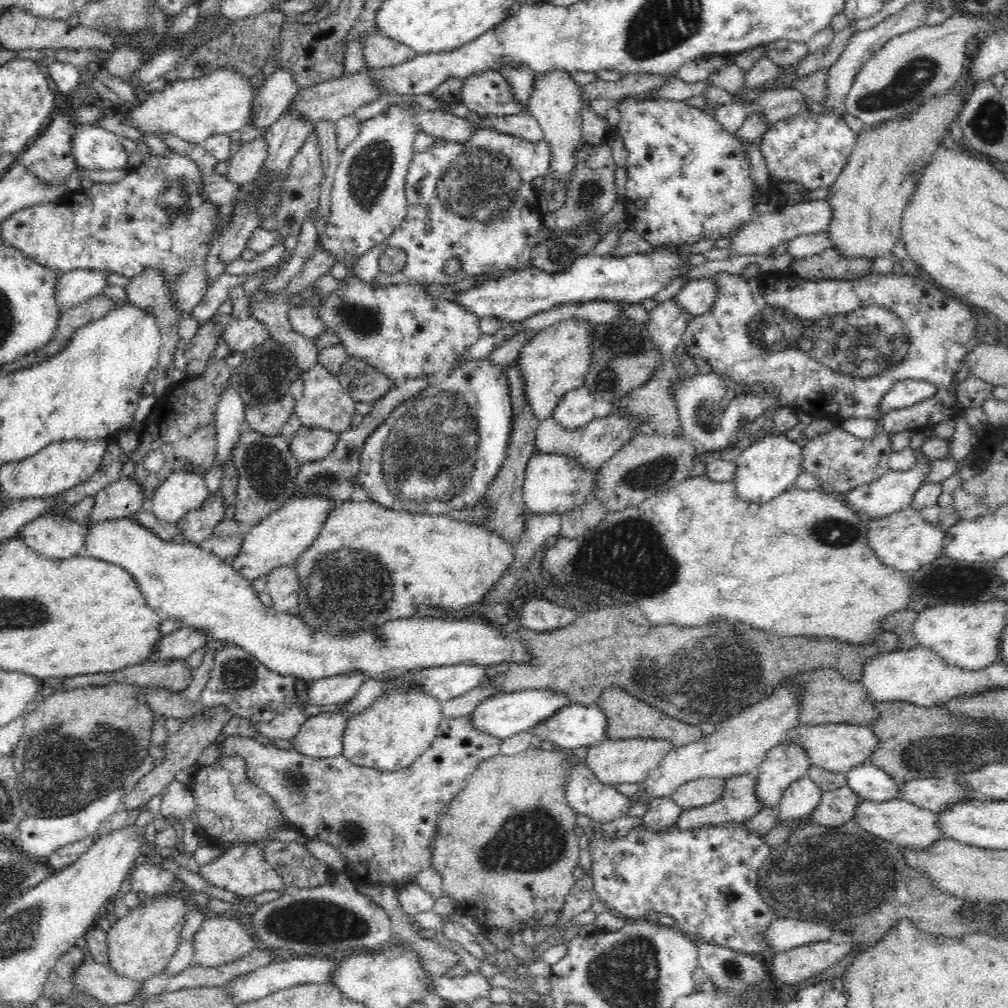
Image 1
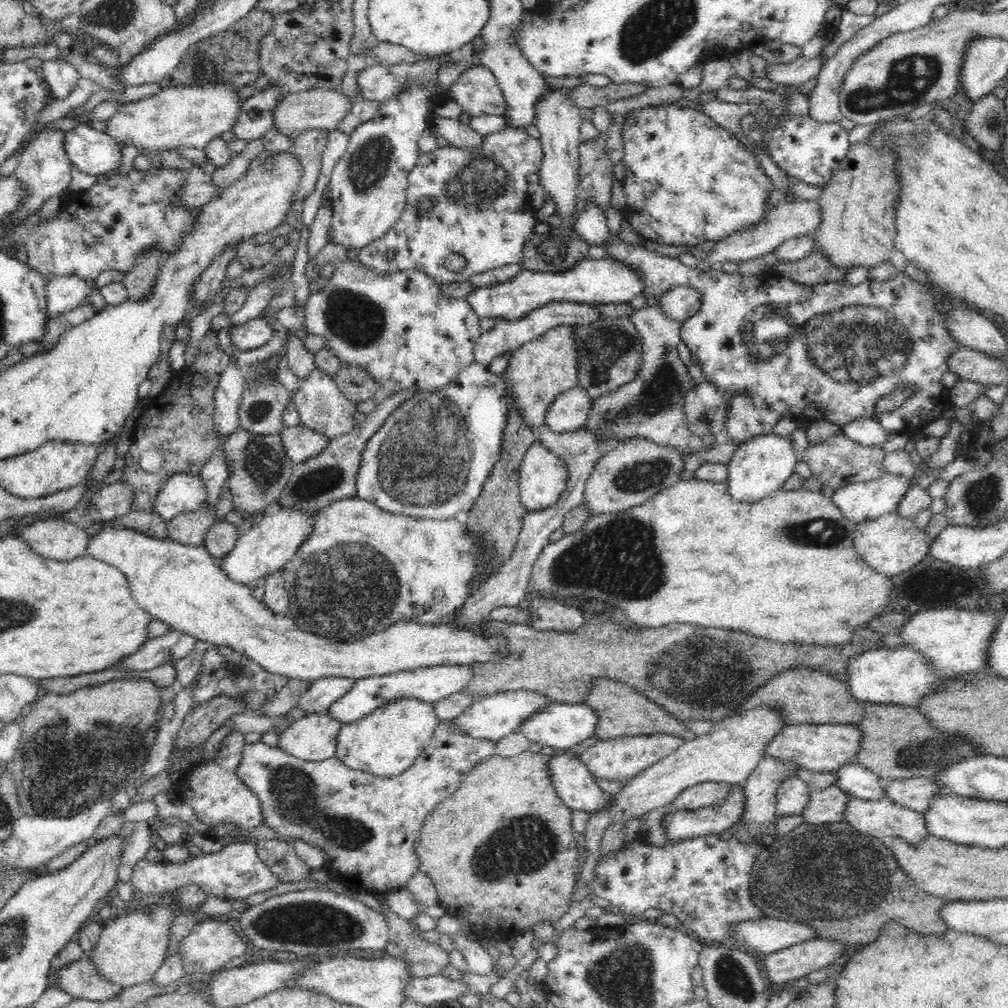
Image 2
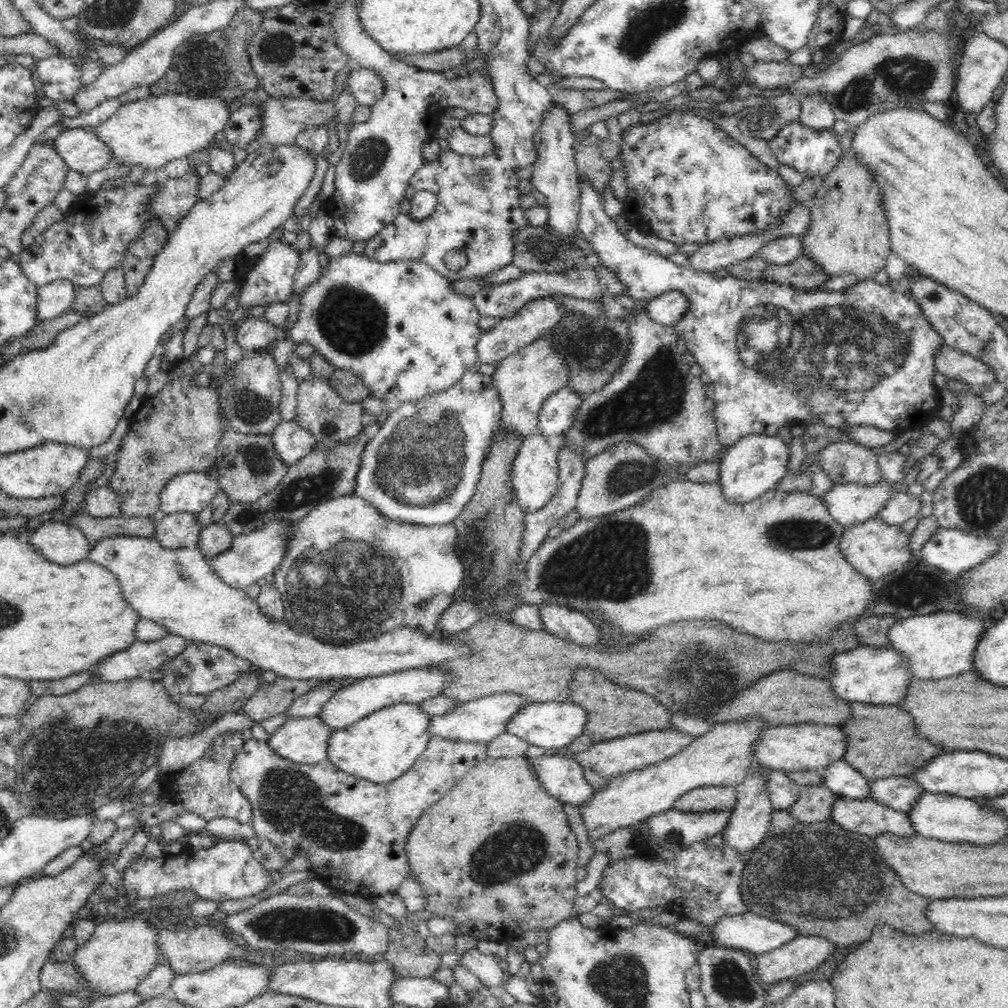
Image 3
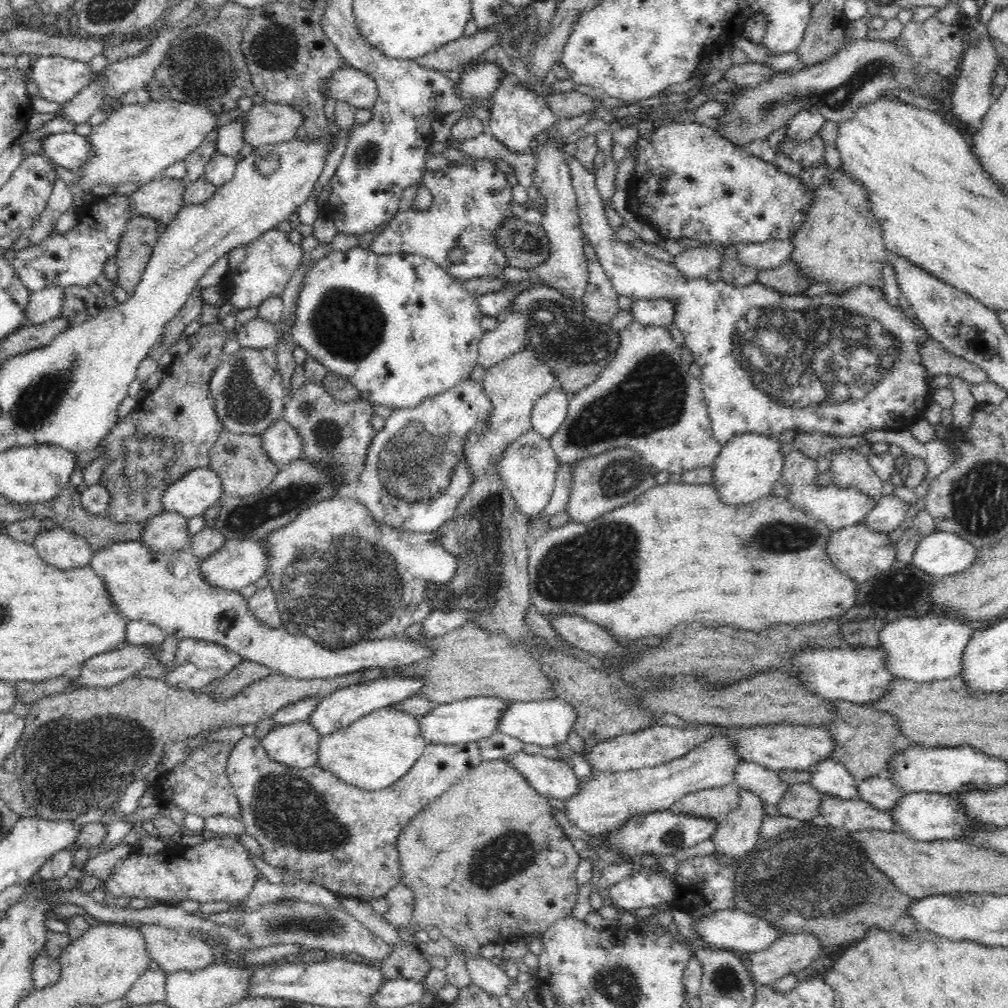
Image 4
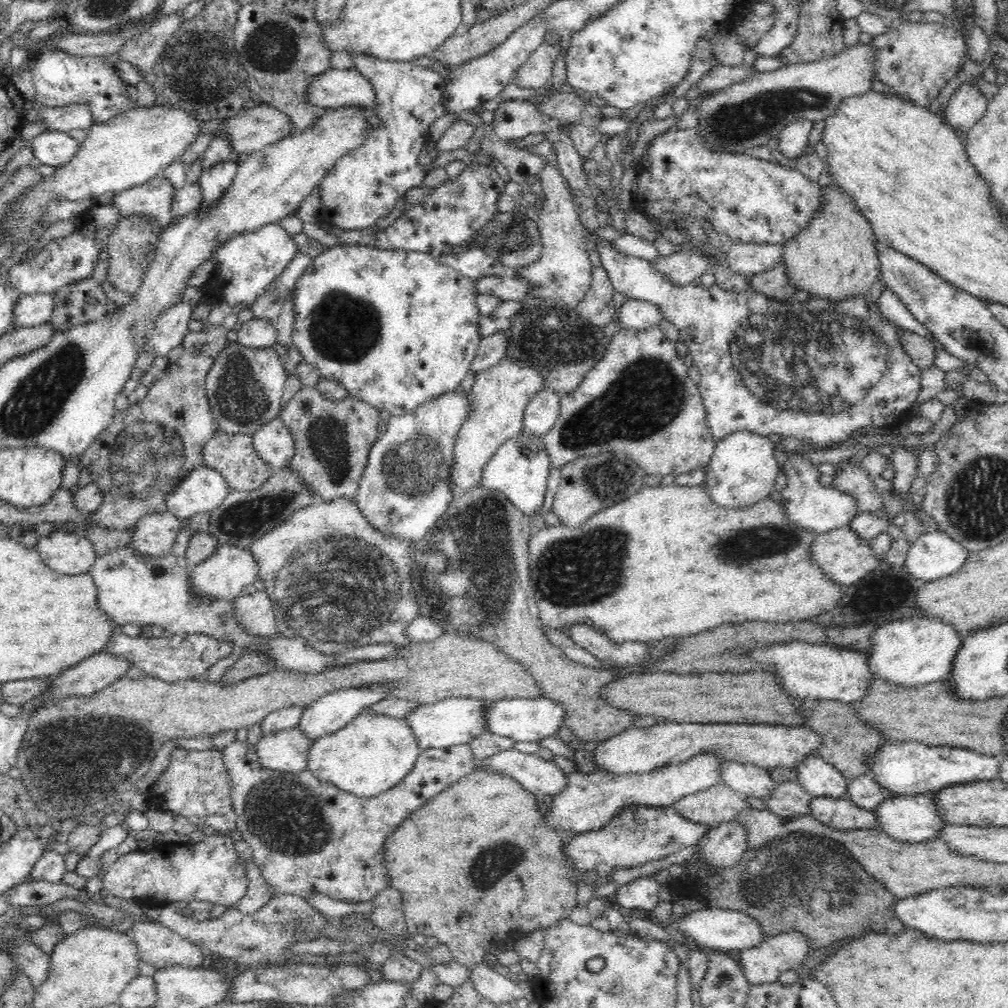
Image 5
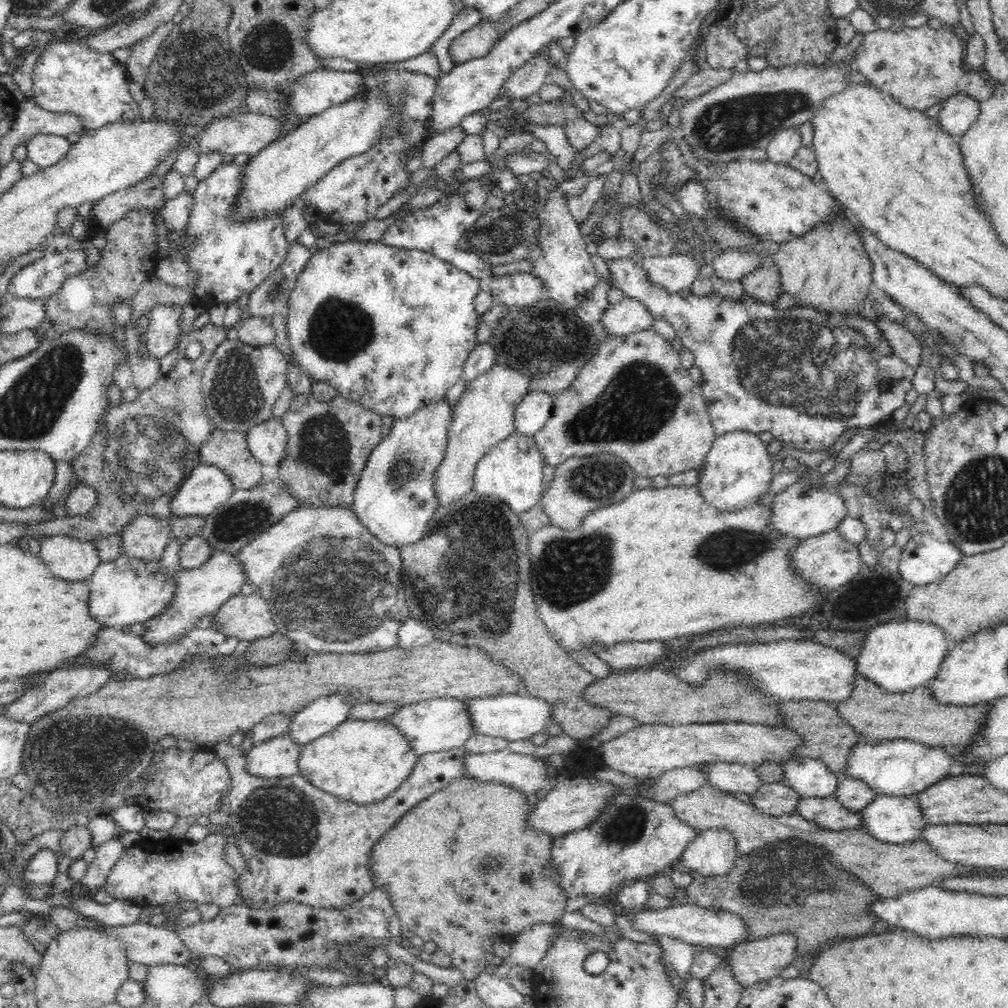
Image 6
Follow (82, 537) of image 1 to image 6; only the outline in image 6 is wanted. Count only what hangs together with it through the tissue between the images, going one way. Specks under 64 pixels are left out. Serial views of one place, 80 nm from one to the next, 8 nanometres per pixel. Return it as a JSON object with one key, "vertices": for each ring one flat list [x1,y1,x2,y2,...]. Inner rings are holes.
{"vertices":[[58,535,40,544,40,556,46,567,52,575,67,582,89,581,101,564,94,543]]}

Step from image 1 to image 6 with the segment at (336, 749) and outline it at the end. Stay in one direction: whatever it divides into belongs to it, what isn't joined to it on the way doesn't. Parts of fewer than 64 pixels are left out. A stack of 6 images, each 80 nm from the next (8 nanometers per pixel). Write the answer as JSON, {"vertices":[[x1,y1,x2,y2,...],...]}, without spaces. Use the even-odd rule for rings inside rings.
{"vertices":[[288,733,253,745,252,749,247,752,247,772,254,776,259,776,260,778,286,778,294,776,294,774,300,772,298,768,298,759,301,748,302,745,294,742]]}

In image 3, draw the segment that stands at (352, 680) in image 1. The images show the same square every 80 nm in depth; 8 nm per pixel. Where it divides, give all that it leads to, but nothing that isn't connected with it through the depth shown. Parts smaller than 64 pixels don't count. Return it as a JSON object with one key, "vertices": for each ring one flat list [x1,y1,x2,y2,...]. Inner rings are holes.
{"vertices":[[336,680,323,682,318,688,314,688,303,694,300,698,295,698,290,706,286,707,287,718,310,718,321,713,322,707,331,700,333,694,344,686,338,685]]}

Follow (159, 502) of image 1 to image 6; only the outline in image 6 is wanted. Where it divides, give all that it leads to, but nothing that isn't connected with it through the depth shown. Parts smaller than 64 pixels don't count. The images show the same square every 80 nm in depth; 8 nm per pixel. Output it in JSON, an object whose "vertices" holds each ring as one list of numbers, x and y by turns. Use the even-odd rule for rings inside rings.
{"vertices":[[199,462,188,471,180,490,170,500,171,515,208,516,230,498,234,489,219,466]]}

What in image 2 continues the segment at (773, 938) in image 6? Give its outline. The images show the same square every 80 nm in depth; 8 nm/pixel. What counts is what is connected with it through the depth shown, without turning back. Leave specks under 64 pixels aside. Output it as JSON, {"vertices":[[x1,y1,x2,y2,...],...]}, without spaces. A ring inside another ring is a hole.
{"vertices":[[818,936,763,956,764,970,770,982,798,980,824,969,840,957,845,949,846,946,838,941]]}

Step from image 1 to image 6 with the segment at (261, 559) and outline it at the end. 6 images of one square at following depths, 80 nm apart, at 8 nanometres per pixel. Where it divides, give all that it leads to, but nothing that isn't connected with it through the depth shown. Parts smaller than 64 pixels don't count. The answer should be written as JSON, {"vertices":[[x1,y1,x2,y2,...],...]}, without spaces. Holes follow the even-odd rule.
{"vertices":[[219,551,203,565,196,569,184,569,178,576,178,584,176,584,176,596,172,600,172,604,168,606,168,610,164,610,160,616,154,616,152,620,143,624,145,628,142,638,147,644,168,644,178,640,178,636,182,636,184,632,188,632,196,624,204,618,204,616,212,615,219,610,219,607,226,603,227,600,237,596,240,588,248,581,244,567,238,563,238,552,226,553]]}

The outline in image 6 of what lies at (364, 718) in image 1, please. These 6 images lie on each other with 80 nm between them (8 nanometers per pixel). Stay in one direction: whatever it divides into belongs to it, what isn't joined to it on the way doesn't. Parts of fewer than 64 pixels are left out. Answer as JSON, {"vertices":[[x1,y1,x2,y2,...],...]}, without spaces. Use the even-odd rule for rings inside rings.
{"vertices":[[346,719,328,734,302,746,298,768,316,788,340,800,372,804,400,788,414,770,418,757,406,737,385,719]]}

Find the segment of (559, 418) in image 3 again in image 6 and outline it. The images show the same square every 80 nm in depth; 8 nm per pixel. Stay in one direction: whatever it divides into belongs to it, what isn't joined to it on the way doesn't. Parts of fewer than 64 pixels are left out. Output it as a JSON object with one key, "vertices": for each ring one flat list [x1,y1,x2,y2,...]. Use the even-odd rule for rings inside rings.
{"vertices":[[532,391,518,403,514,415,515,432,535,435,549,421,552,395]]}

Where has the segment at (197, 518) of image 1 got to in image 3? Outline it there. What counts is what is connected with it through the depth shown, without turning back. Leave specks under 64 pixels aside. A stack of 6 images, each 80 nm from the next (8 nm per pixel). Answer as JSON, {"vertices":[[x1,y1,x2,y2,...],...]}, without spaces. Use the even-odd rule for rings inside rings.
{"vertices":[[198,513,159,514,155,522,156,534,152,539,168,549,197,547,202,532,197,516]]}

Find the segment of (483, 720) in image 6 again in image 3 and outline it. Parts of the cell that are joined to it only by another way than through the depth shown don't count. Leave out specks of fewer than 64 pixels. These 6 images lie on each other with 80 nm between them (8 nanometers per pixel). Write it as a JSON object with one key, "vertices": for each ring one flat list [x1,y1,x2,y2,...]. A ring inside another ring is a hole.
{"vertices":[[532,702,526,703,523,709,520,709,514,717,510,719,506,730,518,738,539,746,544,749,558,749,569,744,578,736,583,734,586,723,588,722,588,713,581,706,574,702]]}

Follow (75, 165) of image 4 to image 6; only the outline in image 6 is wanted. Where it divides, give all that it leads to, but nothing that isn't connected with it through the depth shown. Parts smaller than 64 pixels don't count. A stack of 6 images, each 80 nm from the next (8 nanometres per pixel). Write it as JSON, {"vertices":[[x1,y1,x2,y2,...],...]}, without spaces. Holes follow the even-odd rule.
{"vertices":[[38,134,27,142,27,158,43,169,64,158,69,153,70,145,64,136]]}

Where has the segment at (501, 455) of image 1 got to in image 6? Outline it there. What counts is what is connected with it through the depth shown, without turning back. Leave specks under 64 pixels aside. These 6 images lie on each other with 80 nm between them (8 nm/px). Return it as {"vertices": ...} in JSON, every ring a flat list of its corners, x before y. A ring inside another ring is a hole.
{"vertices":[[440,400,436,404,416,410,408,418,394,419,389,435,384,436,372,450,365,469,359,478,351,509,358,520,376,536,380,543,388,546,407,548,424,538,424,532,438,512,443,511,434,490,436,467,442,462,447,445,447,430,451,421,453,404]]}

